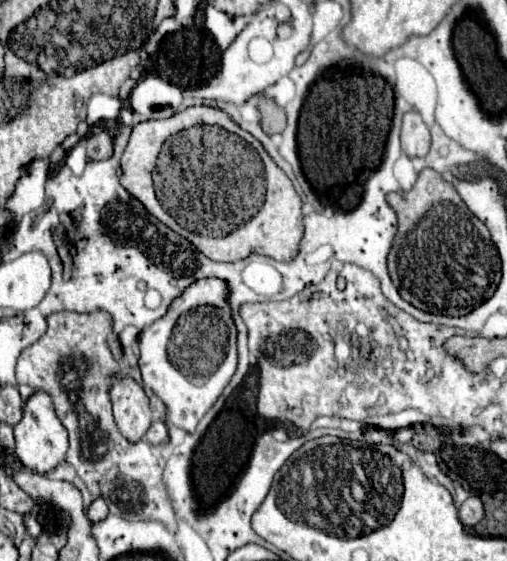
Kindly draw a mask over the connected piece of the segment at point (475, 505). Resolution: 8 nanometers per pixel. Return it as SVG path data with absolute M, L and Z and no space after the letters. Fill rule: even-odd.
M470 496L462 506L460 506L460 522L466 528L474 528L482 520L482 502L478 496Z

